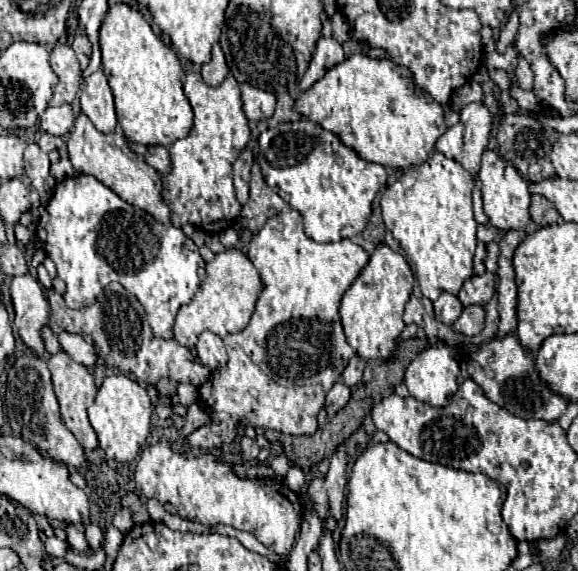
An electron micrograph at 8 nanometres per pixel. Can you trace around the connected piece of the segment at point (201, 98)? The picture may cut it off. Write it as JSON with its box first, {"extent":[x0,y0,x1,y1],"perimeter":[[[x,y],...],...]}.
{"extent":[162,73,250,235],"perimeter":[[[188,73],[186,81],[184,81],[184,93],[194,109],[194,127],[188,133],[188,137],[178,139],[168,149],[170,151],[170,171],[166,175],[162,175],[162,199],[170,207],[170,221],[174,227],[194,225],[196,229],[216,235],[216,233],[232,227],[242,209],[242,205],[236,199],[234,185],[232,185],[232,163],[236,161],[240,151],[250,141],[250,127],[248,127],[248,119],[242,111],[240,85],[232,75],[228,75],[222,81],[222,85],[210,87],[202,81],[200,73]]]}

